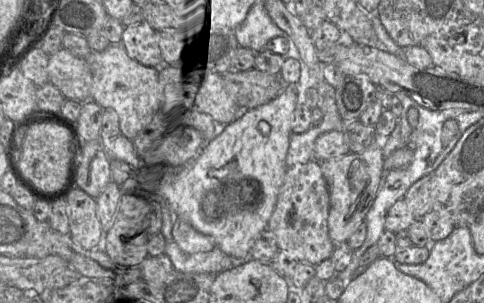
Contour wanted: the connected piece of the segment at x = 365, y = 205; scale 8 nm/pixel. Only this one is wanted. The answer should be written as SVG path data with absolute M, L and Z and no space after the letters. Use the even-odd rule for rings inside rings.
M378 135L377 140L361 153L348 153L340 158L320 162L330 194L328 234L334 245L347 242L355 229L365 222L380 188L383 163L382 142Z

